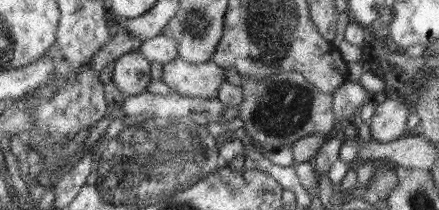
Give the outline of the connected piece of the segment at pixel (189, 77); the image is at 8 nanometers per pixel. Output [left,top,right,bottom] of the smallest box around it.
[162,57,226,99]

